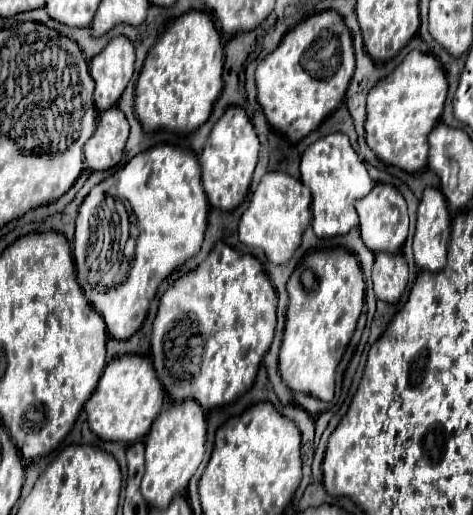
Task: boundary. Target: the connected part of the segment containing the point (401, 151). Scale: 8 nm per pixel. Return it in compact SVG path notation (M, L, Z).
M410 51L404 61L368 93L366 141L376 157L406 173L416 173L428 163L428 133L440 121L448 95L442 65L422 51Z

